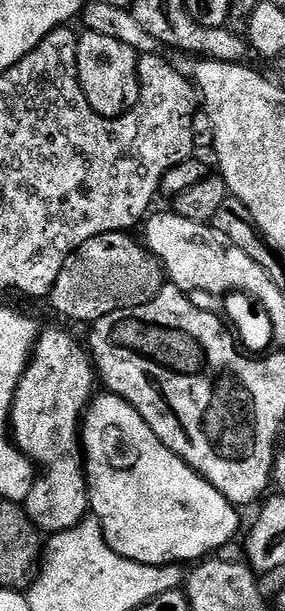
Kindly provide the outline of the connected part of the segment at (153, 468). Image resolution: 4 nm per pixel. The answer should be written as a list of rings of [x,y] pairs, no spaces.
[[[99,393],[92,398],[81,424],[81,442],[91,497],[90,510],[99,520],[105,541],[121,553],[121,557],[154,567],[191,565],[214,556],[238,536],[235,534],[239,531],[240,512],[235,504],[213,489],[213,485],[201,478],[188,463],[181,461],[177,453],[169,450],[161,437],[145,425],[145,417],[120,395]]]

